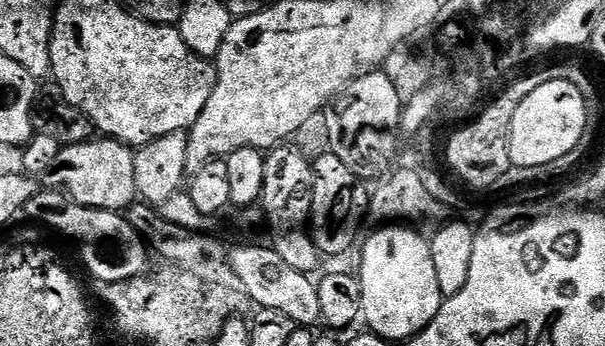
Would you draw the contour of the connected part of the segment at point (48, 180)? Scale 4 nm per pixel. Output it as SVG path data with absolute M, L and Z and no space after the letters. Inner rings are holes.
M95 137L82 144L64 146L41 179L42 186L62 189L83 206L122 212L136 202L134 150L113 138Z

